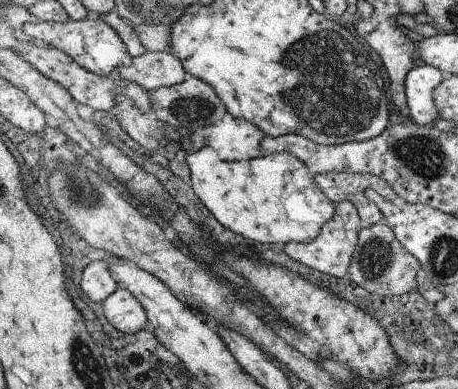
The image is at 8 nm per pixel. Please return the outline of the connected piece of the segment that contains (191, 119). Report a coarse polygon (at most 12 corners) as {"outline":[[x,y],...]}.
{"outline":[[205,80],[150,93],[154,114],[174,129],[197,131],[227,113]]}

